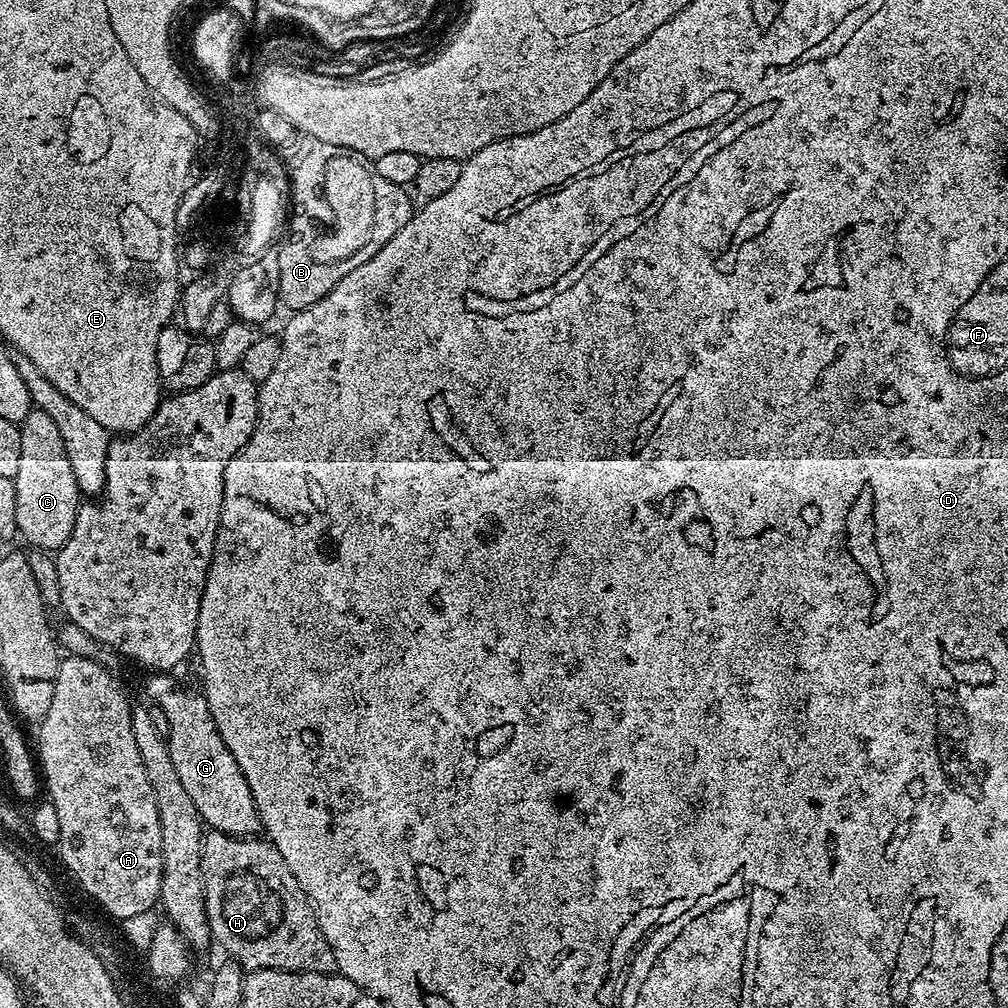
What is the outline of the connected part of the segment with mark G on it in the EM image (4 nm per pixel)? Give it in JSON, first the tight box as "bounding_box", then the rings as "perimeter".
{"bounding_box":[147,674,262,838],"perimeter":[[[172,674],[149,675],[147,677],[149,679],[149,697],[147,699],[160,704],[170,720],[170,732],[166,737],[170,750],[170,762],[174,762],[174,771],[178,773],[182,787],[186,790],[186,794],[190,794],[190,798],[193,799],[201,820],[213,831],[245,838],[257,835],[262,828],[257,804],[254,802],[254,796],[249,783],[246,782],[245,775],[242,774],[241,767],[238,766],[238,762],[235,761],[226,742],[222,741],[222,736],[214,723],[214,716],[210,713],[209,704],[199,693],[183,692],[174,677],[175,675]]]}

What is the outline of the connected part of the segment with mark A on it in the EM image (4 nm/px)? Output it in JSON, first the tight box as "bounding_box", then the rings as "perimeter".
{"bounding_box":[38,655,162,922],"perimeter":[[[69,655],[61,659],[60,669],[54,682],[54,698],[50,698],[50,710],[46,710],[43,720],[39,721],[40,752],[38,748],[38,764],[42,769],[42,784],[46,789],[47,799],[58,810],[58,826],[60,827],[60,843],[58,851],[64,859],[66,867],[72,871],[72,876],[84,887],[88,896],[93,896],[116,922],[131,918],[136,914],[151,912],[157,907],[162,886],[162,822],[158,822],[158,806],[154,802],[154,790],[150,790],[150,778],[146,778],[146,766],[142,766],[142,757],[138,754],[138,746],[134,742],[132,729],[133,701],[128,701],[126,693],[120,689],[120,684],[104,669],[103,663],[87,660],[81,656]]]}

